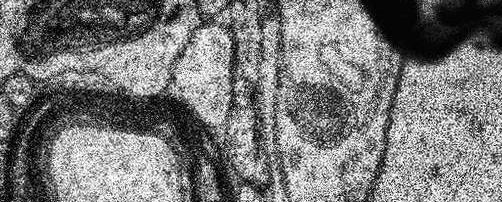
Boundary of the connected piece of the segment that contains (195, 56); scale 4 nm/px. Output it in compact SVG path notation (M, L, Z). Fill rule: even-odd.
M220 22L201 23L198 30L196 30L192 36L194 40L190 42L190 46L184 50L182 58L178 60L176 74L174 74L174 82L176 82L178 94L180 94L191 107L192 114L196 118L197 123L208 130L215 130L214 128L220 130L223 129L227 122L232 106L233 38L227 25Z

